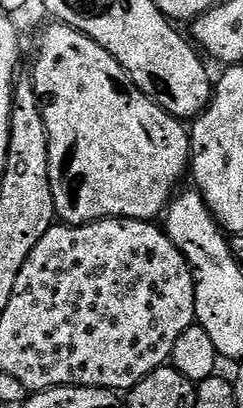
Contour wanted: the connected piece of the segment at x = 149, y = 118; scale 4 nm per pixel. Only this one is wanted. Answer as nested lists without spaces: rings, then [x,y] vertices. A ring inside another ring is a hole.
[[[49,22],[41,32],[41,41],[37,44],[37,61],[33,64],[33,77],[31,83],[42,101],[49,100],[49,105],[44,105],[45,132],[49,136],[49,177],[51,178],[51,194],[55,198],[56,219],[62,224],[94,224],[96,220],[148,220],[156,221],[168,209],[175,193],[182,187],[181,179],[186,179],[191,168],[191,149],[189,146],[190,129],[167,110],[163,110],[147,94],[135,86],[135,82],[111,58],[99,42],[87,38],[79,30],[60,22]]]

